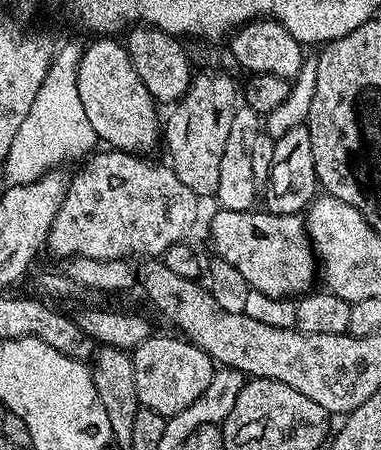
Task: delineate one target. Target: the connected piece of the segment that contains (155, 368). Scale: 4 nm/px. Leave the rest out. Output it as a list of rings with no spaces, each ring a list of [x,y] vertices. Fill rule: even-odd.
[[[152,335],[144,343],[140,343],[140,347],[133,349],[132,356],[139,406],[156,411],[164,418],[176,415],[176,411],[184,411],[184,407],[189,407],[194,400],[200,399],[200,395],[204,395],[205,388],[214,378],[216,362],[200,347],[178,335]]]

